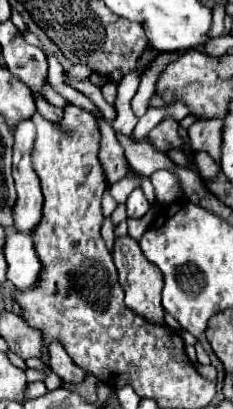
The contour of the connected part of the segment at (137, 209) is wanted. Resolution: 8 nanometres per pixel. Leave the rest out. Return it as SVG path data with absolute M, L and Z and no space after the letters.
M137 188L137 190L133 190L129 194L129 198L127 198L127 214L129 214L129 218L143 218L149 208L151 206L149 206L147 198L143 196L141 188Z

